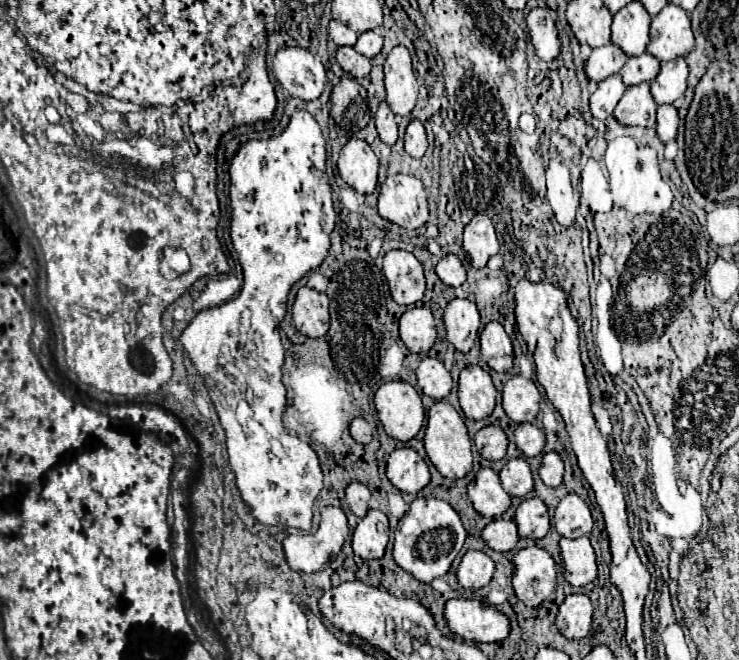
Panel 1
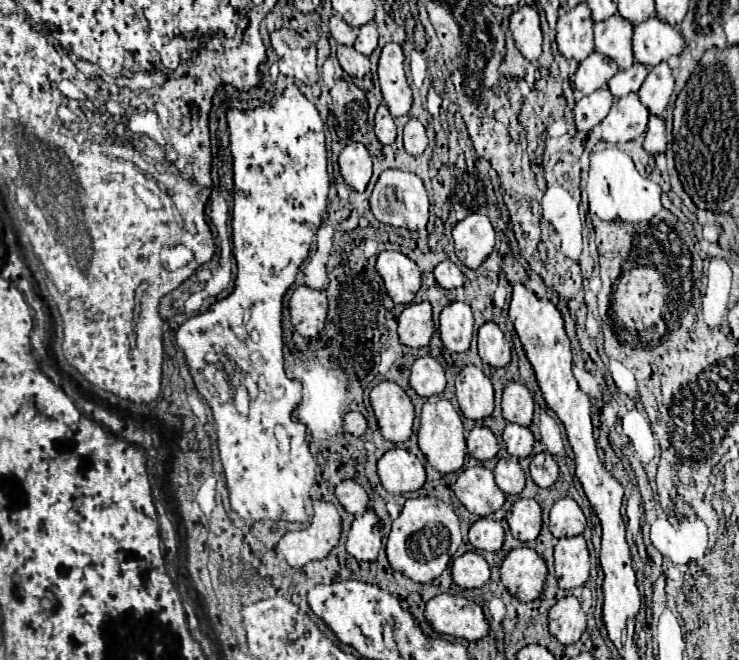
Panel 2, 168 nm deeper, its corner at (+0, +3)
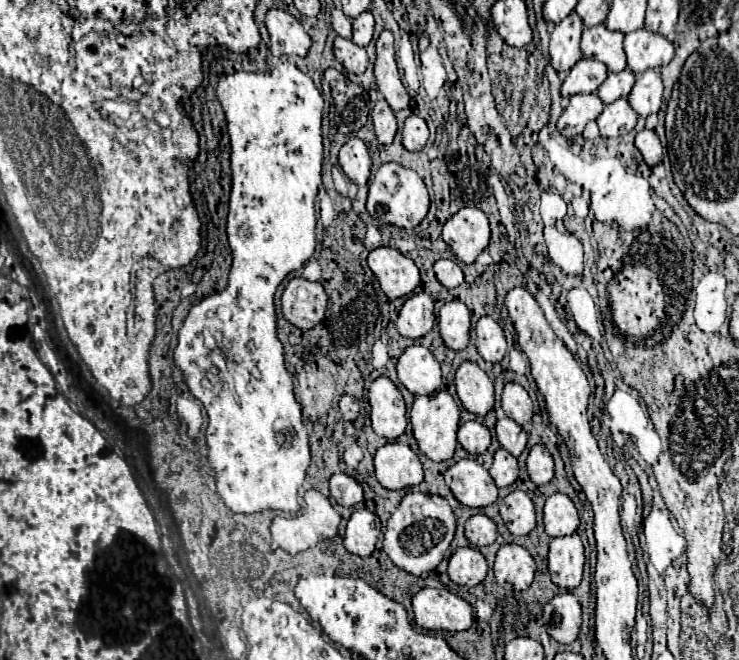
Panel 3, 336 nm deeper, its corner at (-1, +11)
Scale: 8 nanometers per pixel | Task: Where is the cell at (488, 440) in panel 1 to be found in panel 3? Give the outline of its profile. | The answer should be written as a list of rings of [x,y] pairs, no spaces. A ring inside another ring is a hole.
[[[466,421],[458,427],[458,443],[472,455],[480,455],[490,445],[490,431],[478,421]]]

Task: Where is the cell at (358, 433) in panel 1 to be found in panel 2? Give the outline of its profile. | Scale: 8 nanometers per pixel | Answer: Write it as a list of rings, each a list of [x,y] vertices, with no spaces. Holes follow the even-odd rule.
[[[351,411],[351,413],[345,415],[345,429],[347,429],[351,435],[361,437],[361,435],[367,431],[367,421],[365,421],[365,417],[363,417],[361,413]]]

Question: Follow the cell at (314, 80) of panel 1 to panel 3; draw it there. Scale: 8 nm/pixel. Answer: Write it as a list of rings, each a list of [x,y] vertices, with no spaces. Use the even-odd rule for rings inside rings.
[[[270,9],[266,13],[266,27],[270,33],[272,55],[298,55],[304,57],[310,49],[310,35],[296,17],[282,9]]]

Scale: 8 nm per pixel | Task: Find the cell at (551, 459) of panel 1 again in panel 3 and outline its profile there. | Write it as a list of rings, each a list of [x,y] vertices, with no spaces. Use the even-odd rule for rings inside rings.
[[[534,445],[526,459],[526,469],[536,485],[544,485],[554,479],[554,461],[544,445]]]

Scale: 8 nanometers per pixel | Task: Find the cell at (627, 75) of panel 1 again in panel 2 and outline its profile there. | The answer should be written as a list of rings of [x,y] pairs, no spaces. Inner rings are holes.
[[[633,63],[629,69],[619,71],[611,81],[609,81],[609,89],[615,95],[615,99],[625,97],[631,91],[637,91],[641,87],[641,83],[645,81],[645,77],[649,75],[649,67],[641,65],[641,63]]]

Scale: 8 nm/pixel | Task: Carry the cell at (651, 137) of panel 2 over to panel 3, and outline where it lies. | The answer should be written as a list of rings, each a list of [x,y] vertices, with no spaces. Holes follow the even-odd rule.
[[[650,129],[640,131],[636,135],[634,145],[642,153],[642,157],[644,157],[644,161],[646,161],[648,167],[654,167],[654,165],[658,165],[662,161],[664,151],[662,151],[662,145],[660,145],[660,141],[658,141],[658,137],[656,137],[654,131],[650,131]]]

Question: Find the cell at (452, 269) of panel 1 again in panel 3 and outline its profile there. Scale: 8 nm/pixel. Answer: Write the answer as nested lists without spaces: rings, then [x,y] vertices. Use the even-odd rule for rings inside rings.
[[[438,259],[434,263],[434,273],[436,273],[436,279],[446,287],[446,289],[454,289],[458,285],[464,283],[464,275],[462,275],[462,269],[456,265],[456,261],[452,259]]]

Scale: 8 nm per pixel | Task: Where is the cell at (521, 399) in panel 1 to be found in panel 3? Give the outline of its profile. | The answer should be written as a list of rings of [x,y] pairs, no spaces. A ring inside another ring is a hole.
[[[508,383],[502,391],[502,409],[518,425],[524,425],[532,419],[532,401],[522,385]]]

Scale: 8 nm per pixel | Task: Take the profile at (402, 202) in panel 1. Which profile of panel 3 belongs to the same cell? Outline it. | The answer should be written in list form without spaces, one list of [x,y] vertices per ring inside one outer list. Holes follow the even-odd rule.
[[[384,163],[376,171],[370,191],[368,191],[368,201],[366,201],[366,211],[372,219],[380,223],[390,223],[402,229],[412,229],[426,217],[428,207],[430,207],[428,189],[416,171],[406,169],[398,163]]]

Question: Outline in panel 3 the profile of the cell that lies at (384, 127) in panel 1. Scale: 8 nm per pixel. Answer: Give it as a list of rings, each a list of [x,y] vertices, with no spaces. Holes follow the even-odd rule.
[[[380,99],[374,109],[372,109],[372,123],[374,123],[374,131],[376,131],[376,137],[382,145],[388,145],[392,143],[394,135],[396,135],[396,117],[394,117],[394,111],[390,109],[390,105]]]

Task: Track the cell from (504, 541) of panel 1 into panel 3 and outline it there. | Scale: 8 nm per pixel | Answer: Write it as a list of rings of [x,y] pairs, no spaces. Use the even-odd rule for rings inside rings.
[[[478,513],[478,515],[472,515],[466,525],[464,525],[464,533],[466,533],[466,539],[476,545],[476,547],[482,547],[482,545],[492,545],[494,539],[496,539],[496,525],[490,517]]]

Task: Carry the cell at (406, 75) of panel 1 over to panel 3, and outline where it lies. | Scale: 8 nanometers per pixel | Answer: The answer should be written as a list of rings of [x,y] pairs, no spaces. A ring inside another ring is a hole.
[[[382,31],[376,41],[376,63],[374,75],[378,91],[384,95],[392,111],[406,109],[410,105],[410,95],[400,81],[400,73],[394,61],[394,35],[392,31]]]

